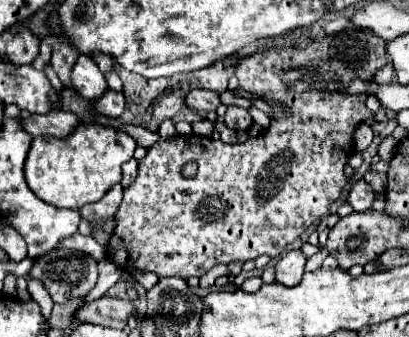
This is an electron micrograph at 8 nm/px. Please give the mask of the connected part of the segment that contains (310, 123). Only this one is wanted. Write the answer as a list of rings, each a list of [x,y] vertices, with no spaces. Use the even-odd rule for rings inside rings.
[[[359,29],[325,35],[323,39],[315,39],[305,49],[283,47],[241,57],[235,67],[239,87],[269,103],[273,111],[269,127],[263,129],[257,137],[235,145],[199,135],[159,139],[139,161],[137,179],[123,193],[123,201],[115,215],[115,231],[107,247],[109,257],[121,269],[153,271],[159,277],[181,279],[201,277],[219,263],[243,263],[247,259],[257,259],[263,253],[269,257],[279,257],[289,243],[293,243],[319,217],[325,217],[331,205],[341,199],[345,187],[351,181],[351,177],[345,175],[345,167],[353,151],[353,135],[363,121],[373,117],[373,111],[369,111],[365,105],[367,97],[363,95],[325,91],[309,85],[307,81],[285,85],[279,79],[279,71],[301,69],[325,77],[325,81],[337,77],[341,83],[349,83],[353,77],[373,79],[373,75],[385,65],[385,41]],[[189,161],[197,161],[199,169],[195,177],[185,179],[181,169]]]

